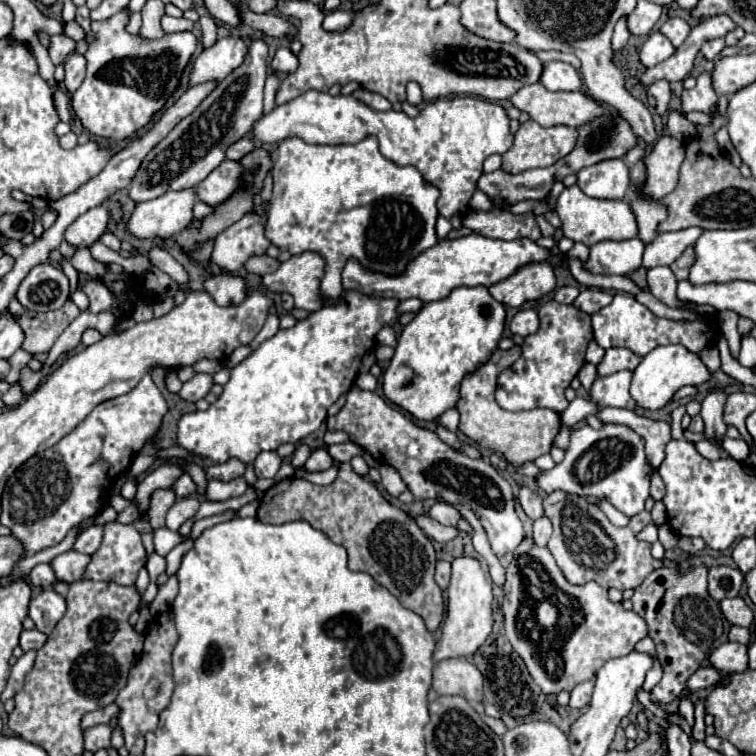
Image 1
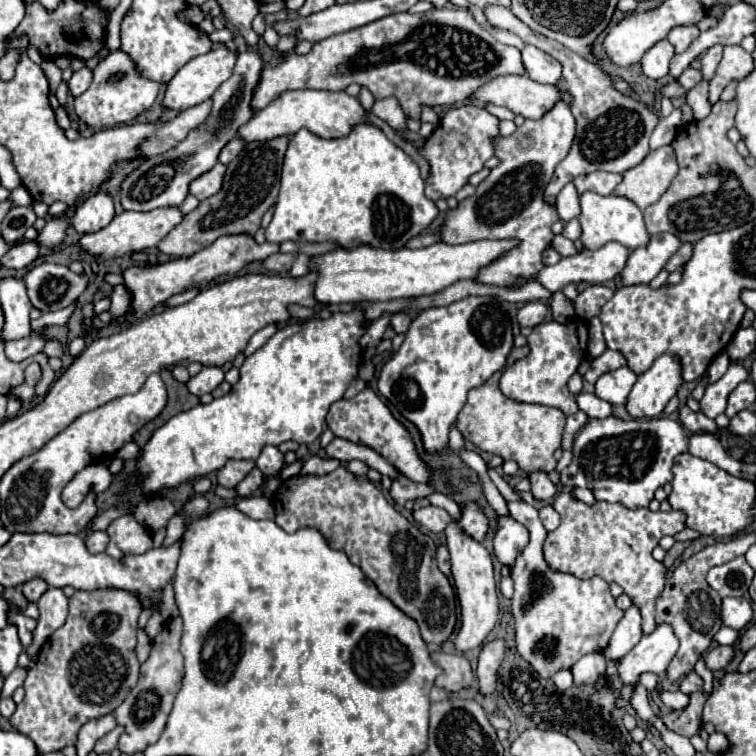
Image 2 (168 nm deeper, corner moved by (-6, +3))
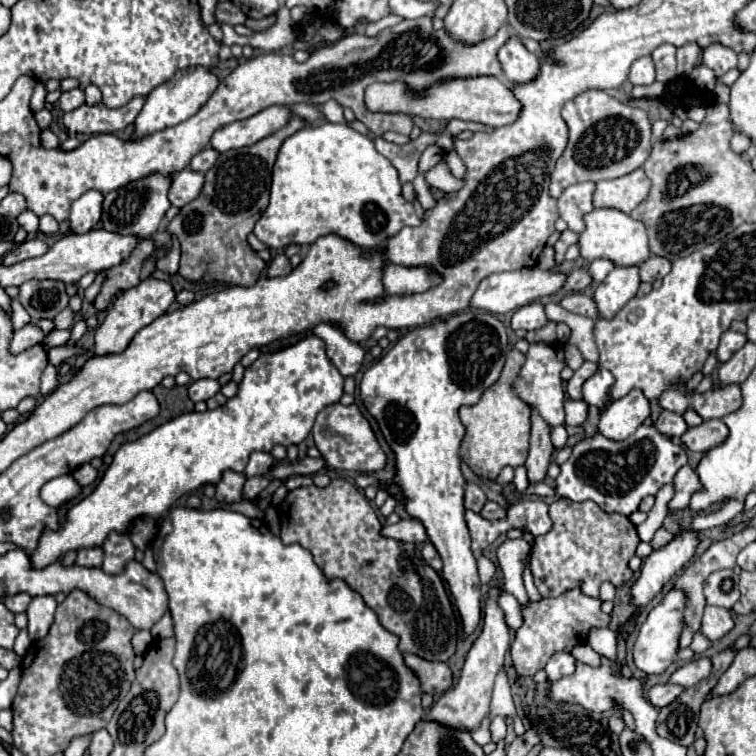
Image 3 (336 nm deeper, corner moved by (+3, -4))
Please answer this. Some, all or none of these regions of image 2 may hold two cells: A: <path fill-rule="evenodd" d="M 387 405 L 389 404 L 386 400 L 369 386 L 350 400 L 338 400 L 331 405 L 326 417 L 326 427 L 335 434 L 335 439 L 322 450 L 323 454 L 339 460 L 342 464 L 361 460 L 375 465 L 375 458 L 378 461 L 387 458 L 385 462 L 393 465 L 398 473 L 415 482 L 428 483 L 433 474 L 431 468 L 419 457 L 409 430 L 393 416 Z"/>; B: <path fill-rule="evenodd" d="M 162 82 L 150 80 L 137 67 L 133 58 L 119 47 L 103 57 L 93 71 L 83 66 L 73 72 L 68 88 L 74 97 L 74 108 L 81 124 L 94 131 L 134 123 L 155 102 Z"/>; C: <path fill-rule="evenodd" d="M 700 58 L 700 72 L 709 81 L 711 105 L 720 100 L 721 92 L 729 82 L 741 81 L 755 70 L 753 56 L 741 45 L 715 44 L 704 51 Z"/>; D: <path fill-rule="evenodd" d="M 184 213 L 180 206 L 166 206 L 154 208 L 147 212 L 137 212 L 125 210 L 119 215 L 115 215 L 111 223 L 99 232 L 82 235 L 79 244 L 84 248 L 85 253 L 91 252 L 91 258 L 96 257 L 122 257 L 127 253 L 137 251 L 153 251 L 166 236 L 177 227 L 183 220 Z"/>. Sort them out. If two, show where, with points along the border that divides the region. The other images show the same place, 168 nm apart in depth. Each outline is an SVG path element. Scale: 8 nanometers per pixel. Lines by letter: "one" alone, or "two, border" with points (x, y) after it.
A: two, border (335, 437), (343, 437), (370, 447), (381, 459)
B: two, border (92, 71), (92, 79), (88, 87), (74, 97)
C: two, border (724, 46), (720, 60), (709, 81)
D: one

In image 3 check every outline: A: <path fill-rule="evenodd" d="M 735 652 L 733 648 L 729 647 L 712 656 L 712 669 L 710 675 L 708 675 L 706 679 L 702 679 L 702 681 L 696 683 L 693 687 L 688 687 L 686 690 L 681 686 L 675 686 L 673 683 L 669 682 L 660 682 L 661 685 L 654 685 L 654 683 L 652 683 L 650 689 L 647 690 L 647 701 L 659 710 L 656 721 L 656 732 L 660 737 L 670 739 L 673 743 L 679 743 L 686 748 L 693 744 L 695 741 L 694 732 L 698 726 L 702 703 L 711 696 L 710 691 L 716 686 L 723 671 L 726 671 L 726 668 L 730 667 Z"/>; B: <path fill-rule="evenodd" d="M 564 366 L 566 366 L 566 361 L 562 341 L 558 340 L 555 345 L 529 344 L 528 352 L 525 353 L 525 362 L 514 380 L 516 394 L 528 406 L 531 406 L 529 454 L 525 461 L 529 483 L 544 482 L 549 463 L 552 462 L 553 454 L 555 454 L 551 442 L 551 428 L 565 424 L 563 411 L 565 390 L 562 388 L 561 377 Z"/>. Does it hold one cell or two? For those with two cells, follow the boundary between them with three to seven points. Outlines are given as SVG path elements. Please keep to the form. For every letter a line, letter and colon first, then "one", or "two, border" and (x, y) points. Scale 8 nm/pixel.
A: two, border (685, 690), (682, 690), (668, 704), (658, 709)
B: two, border (531, 407), (533, 406), (536, 409), (550, 428)

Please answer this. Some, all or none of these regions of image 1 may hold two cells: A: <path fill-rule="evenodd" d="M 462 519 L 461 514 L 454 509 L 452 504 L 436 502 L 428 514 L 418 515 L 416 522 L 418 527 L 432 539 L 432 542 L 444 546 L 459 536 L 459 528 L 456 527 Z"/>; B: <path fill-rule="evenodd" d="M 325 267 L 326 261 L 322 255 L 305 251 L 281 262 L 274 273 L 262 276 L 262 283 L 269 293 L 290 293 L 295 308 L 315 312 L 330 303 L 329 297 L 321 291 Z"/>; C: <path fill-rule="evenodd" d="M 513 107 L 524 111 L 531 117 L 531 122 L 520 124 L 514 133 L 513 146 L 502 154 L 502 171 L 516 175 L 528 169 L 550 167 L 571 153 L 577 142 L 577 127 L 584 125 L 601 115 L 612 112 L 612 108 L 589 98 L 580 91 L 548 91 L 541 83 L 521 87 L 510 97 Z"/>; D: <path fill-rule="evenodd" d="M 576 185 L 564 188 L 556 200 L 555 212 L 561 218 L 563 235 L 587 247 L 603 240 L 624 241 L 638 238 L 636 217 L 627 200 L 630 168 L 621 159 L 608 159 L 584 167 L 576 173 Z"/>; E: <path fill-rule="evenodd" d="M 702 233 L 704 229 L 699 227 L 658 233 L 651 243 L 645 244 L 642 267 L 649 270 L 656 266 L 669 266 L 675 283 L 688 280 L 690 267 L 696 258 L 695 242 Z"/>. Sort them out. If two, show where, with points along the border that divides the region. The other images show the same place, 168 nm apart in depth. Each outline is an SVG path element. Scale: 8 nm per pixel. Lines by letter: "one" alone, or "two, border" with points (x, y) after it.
A: two, border (427, 516), (442, 524), (455, 526)
B: one
C: two, border (530, 122), (543, 126), (566, 124), (576, 128)
D: two, border (576, 185), (589, 196), (596, 198), (626, 199)
E: two, border (693, 246), (689, 245), (667, 265)

